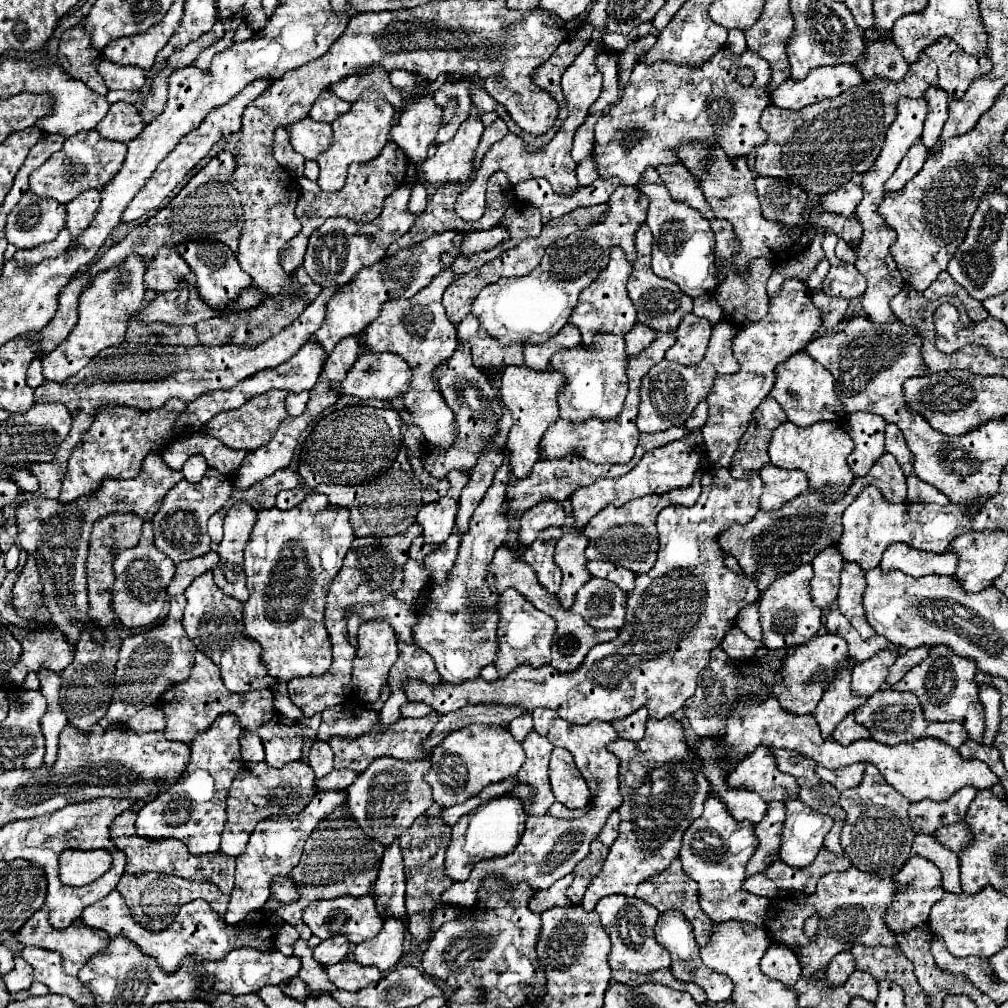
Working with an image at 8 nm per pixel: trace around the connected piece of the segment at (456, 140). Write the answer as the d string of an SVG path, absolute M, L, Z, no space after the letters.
M469 116L451 140L437 144L437 152L417 166L415 178L427 182L429 186L467 182L473 172L473 154L481 134L481 118Z

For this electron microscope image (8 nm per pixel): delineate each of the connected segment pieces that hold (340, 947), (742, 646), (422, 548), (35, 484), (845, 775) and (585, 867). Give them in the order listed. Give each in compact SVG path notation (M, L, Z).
M341 934L335 936L335 938L329 938L329 940L323 940L317 948L315 948L315 960L323 966L329 966L329 964L337 964L341 962L351 950L351 944L347 942L347 938L343 938Z
M731 628L721 644L721 648L735 660L751 660L751 656L755 654L755 646L763 646L763 642L751 640L739 628Z
M417 538L415 540L415 546L411 546L409 548L409 558L414 560L423 560L427 554L433 552L433 550L436 550L438 548L438 545L436 544L426 544L423 542L423 538Z
M17 468L17 470L11 474L11 480L13 480L15 484L19 484L21 490L23 490L23 488L27 488L27 492L37 492L37 490L39 490L39 480L33 476L33 472L31 472L29 468L27 468L27 470Z
M863 762L861 764L851 764L847 768L839 768L839 770L829 770L829 768L823 768L823 766L817 766L817 776L823 782L833 784L839 792L859 786L859 782L863 780L863 772L865 772Z
M599 840L591 842L591 852L587 858L583 858L577 866L575 866L575 882L571 884L571 890L567 890L567 896L573 904L581 904L581 898L587 890L587 884L591 882L591 878L601 870L605 858L609 854L609 848L603 846Z

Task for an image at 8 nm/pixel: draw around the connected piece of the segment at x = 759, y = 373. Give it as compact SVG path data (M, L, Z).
M785 280L781 290L769 300L769 312L761 322L743 328L733 340L733 354L741 362L737 374L721 376L715 380L711 394L707 396L709 418L703 426L703 442L707 446L707 456L711 462L723 468L731 466L733 454L741 436L747 430L747 422L755 406L769 394L775 382L775 366L785 362L789 356L805 350L813 340L813 334L821 328L821 312L811 302L811 290L801 280Z

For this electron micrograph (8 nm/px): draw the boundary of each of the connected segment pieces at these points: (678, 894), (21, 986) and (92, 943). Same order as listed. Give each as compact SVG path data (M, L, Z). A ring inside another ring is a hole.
M677 858L675 862L671 862L671 866L667 866L667 870L663 870L661 874L657 874L653 880L645 880L638 886L635 896L651 906L655 906L659 912L667 912L671 908L681 910L685 914L685 918L693 924L693 932L695 932L695 940L699 946L705 946L709 940L709 930L713 926L713 920L707 918L707 914L703 914L703 910L699 908L699 896L697 896L697 884L683 874L681 870L681 860Z
M15 956L15 968L5 976L7 990L15 994L19 990L27 990L31 982L33 982L33 968L21 956Z
M39 910L35 912L23 926L21 930L17 932L17 942L21 942L23 946L39 946L39 948L45 948L45 950L55 950L61 954L61 960L63 960L63 970L69 974L69 976L77 976L77 972L83 968L85 962L89 962L91 956L95 956L97 952L105 950L107 948L107 942L109 942L109 936L103 932L103 930L95 930L95 928L89 928L89 926L83 926L83 920L77 918L71 926L63 928L63 930L57 930L51 926L47 914L47 910Z

